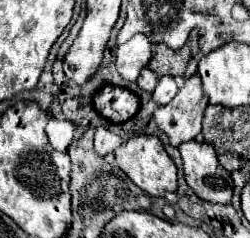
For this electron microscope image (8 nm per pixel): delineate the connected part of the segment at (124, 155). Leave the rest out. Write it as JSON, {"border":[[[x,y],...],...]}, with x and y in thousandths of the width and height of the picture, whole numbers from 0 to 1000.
{"border":[[[536,571],[504,605],[488,605],[464,639],[464,681],[472,697],[544,765],[552,790],[568,790],[600,824],[648,824],[656,807],[696,807],[704,798],[704,689],[688,664],[664,647],[648,597],[632,571]]]}

